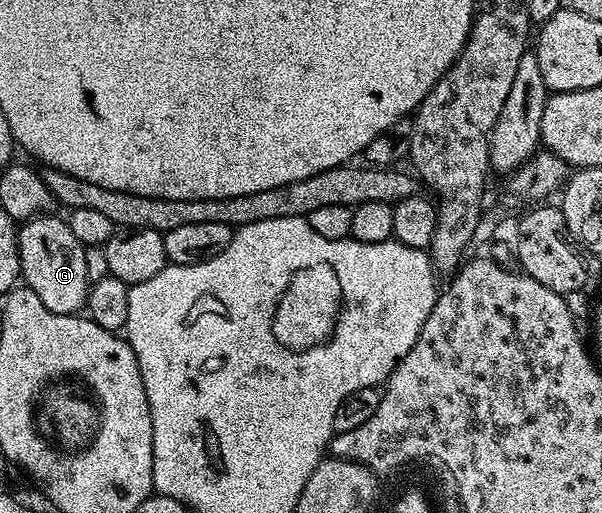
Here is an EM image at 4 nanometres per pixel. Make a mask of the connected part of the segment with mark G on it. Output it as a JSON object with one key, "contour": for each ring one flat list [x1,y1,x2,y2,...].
{"contour":[[57,216,32,217,18,228,17,250,21,260,21,277,28,289,35,291,35,295,39,295,39,299,43,299,43,307,47,307,47,311,76,314,86,308,89,299,91,282,87,279,86,246,81,245,79,239,75,239,68,220,64,216]]}

